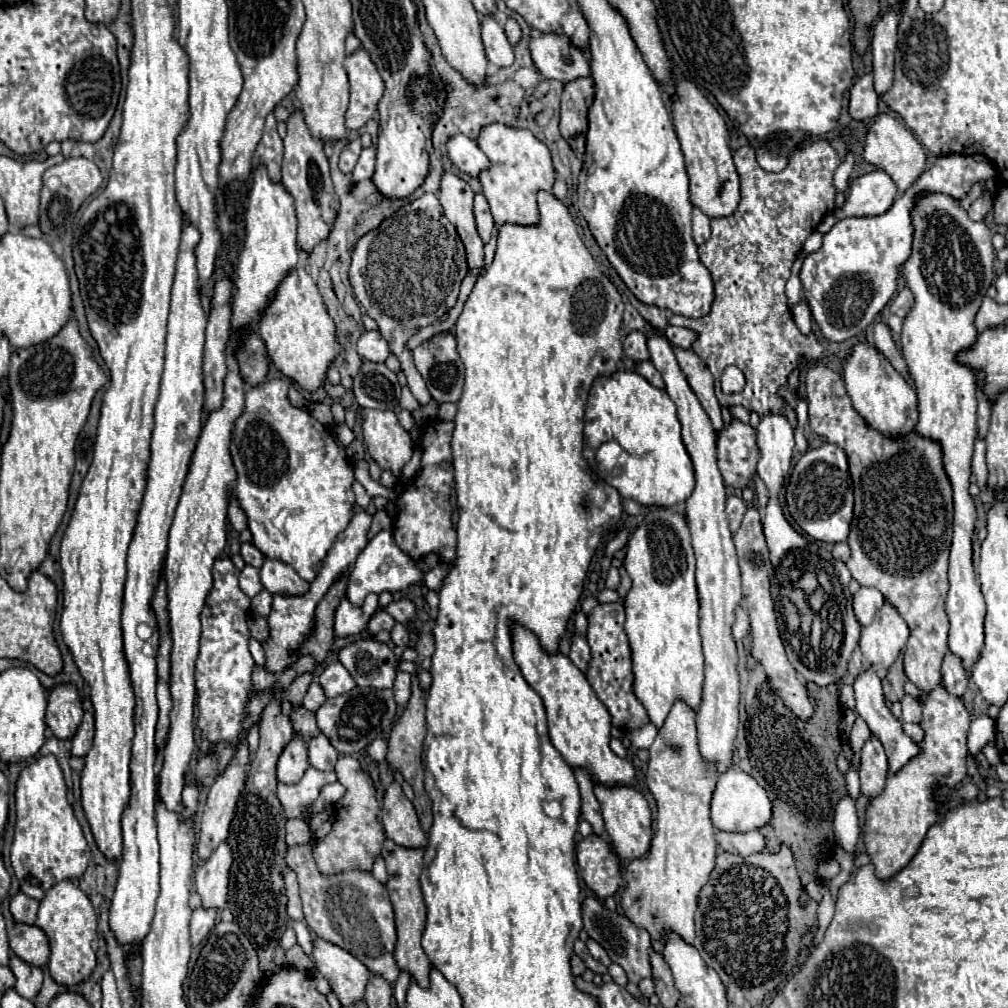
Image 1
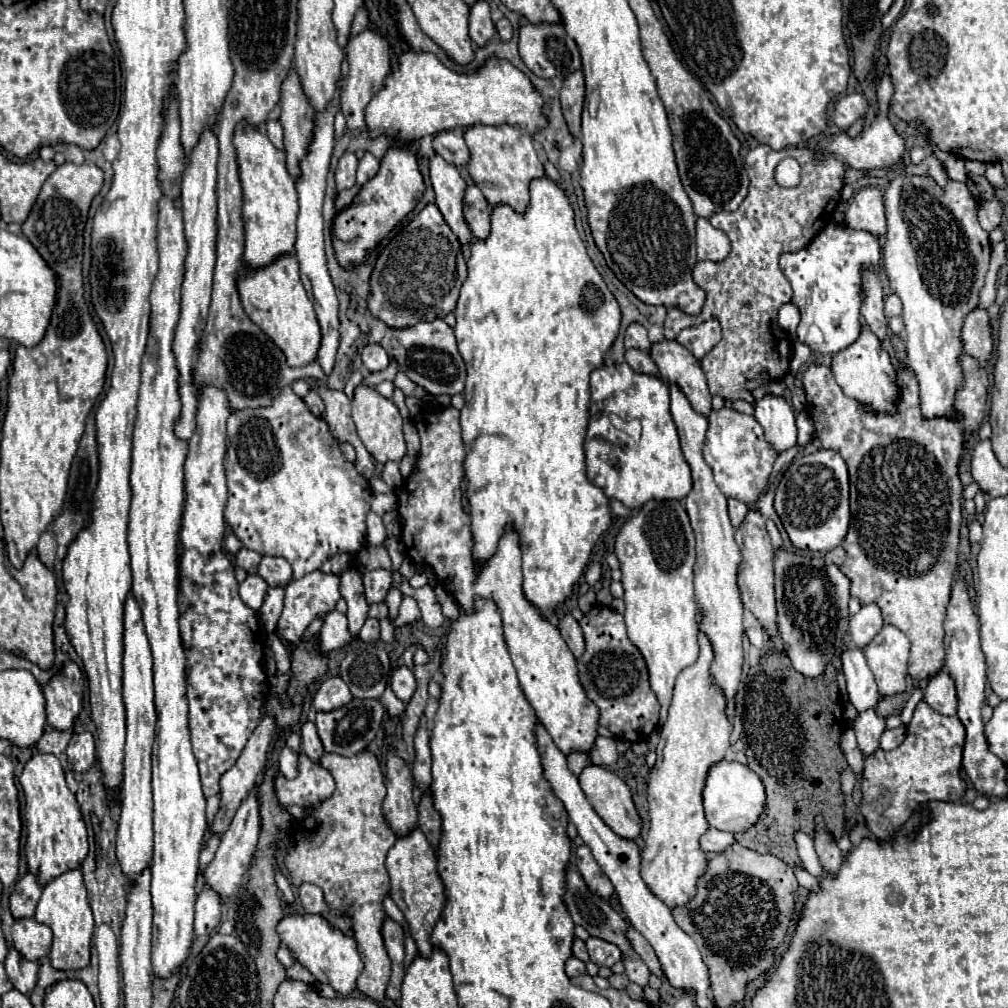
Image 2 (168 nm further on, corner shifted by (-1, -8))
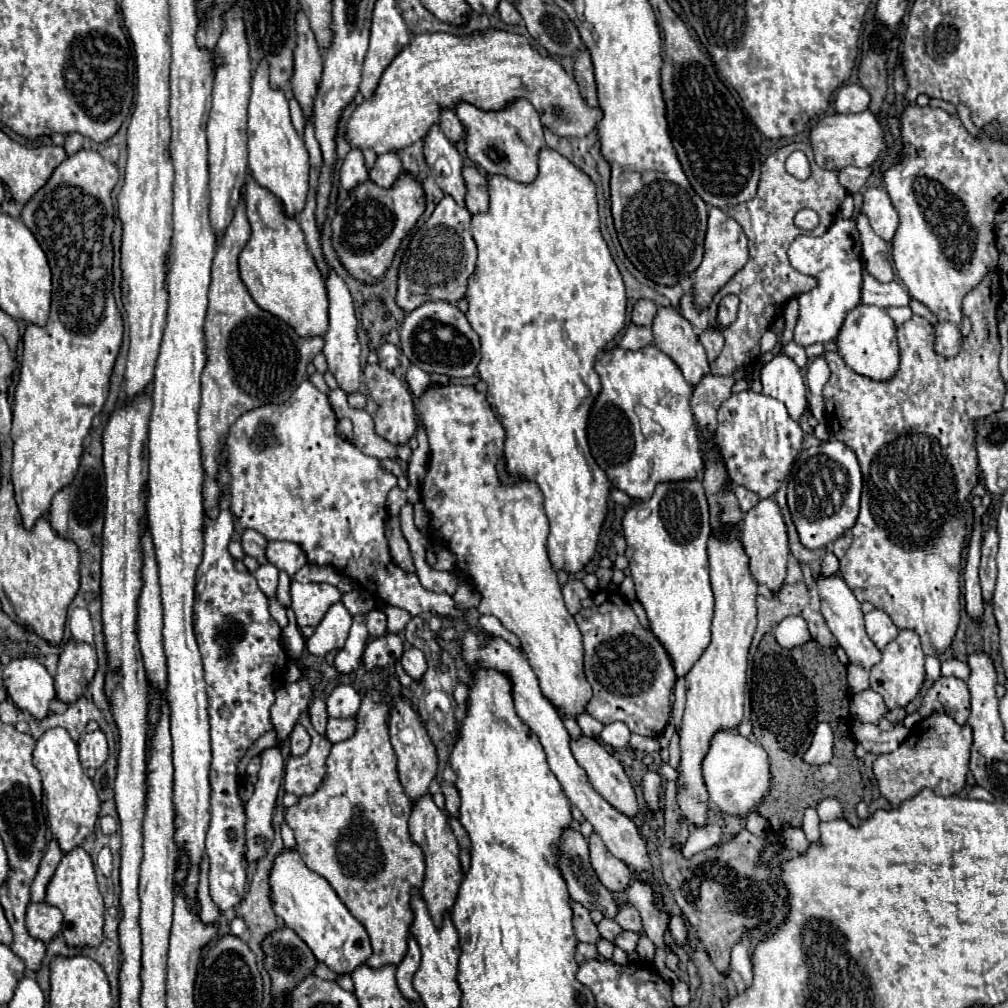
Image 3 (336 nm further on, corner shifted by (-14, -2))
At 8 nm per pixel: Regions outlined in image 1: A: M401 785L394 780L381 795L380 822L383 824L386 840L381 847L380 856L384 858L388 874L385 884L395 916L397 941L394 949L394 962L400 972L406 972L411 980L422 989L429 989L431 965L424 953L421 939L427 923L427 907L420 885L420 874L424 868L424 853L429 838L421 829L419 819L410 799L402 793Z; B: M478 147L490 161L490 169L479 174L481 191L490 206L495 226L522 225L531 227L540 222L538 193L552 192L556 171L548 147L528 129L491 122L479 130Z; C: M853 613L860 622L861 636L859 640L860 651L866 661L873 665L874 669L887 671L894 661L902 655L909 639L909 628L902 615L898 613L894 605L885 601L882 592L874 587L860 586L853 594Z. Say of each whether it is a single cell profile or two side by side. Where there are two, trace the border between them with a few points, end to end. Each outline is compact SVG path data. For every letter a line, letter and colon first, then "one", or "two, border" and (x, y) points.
A: two, border (386, 838), (390, 838), (397, 844), (407, 848), (421, 848), (424, 850)
B: one
C: two, border (885, 601), (874, 614), (872, 620), (862, 627)

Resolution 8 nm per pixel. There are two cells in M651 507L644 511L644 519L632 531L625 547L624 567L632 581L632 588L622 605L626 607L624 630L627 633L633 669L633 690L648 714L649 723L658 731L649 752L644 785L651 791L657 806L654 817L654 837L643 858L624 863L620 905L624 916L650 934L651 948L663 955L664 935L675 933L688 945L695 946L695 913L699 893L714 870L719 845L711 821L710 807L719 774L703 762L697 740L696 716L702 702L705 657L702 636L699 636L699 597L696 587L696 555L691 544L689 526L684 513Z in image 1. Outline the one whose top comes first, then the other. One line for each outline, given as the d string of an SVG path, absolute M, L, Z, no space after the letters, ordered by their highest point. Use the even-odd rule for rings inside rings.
M651 507L644 511L644 519L632 531L625 547L624 567L632 581L632 588L622 605L626 607L624 630L627 633L633 669L633 690L648 714L649 723L662 729L670 709L678 701L686 703L695 714L699 711L703 692L705 657L702 636L699 636L699 597L696 587L696 555L691 544L689 526L684 513L676 510Z
M678 701L670 709L670 714L658 731L656 740L649 752L647 772L644 785L651 791L657 806L654 817L654 837L651 846L643 858L624 863L623 884L621 886L620 905L624 916L634 925L650 934L651 948L658 955L663 955L664 935L675 933L688 945L695 946L695 913L697 911L699 893L706 885L714 870L719 845L715 840L715 828L711 821L710 807L719 774L703 762L697 740L696 716L690 707Z

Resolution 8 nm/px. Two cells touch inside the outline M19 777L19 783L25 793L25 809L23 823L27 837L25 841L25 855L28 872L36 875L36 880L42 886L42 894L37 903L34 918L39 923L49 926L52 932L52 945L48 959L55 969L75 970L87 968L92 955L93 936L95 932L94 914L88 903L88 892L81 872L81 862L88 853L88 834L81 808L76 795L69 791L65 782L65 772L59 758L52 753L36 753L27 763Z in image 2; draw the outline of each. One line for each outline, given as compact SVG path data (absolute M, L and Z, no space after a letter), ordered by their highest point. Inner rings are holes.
M36 753L24 767L19 783L25 793L25 855L28 872L36 875L40 885L45 886L61 873L81 866L88 853L88 834L76 795L69 791L65 782L59 758L52 753Z
M80 867L61 873L59 877L55 877L55 880L42 886L42 894L37 903L34 918L51 929L52 945L48 959L55 969L84 969L89 965L95 924L88 896Z

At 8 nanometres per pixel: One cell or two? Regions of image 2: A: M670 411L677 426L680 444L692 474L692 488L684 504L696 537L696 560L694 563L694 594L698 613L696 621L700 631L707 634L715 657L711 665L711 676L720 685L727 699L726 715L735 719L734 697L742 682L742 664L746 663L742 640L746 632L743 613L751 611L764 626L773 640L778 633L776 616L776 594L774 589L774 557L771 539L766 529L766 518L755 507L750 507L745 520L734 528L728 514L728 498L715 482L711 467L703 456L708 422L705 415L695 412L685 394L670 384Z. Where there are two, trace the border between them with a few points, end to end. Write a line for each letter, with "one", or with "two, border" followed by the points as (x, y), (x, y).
A: two, border (735, 528), (733, 537), (740, 551), (736, 584), (740, 601), (745, 611)

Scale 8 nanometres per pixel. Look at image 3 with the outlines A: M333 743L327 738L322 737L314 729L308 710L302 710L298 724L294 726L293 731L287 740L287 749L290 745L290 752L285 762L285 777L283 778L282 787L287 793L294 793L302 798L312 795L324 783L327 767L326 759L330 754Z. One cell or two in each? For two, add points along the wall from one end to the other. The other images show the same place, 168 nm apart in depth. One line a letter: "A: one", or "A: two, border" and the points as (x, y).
A: two, border (299, 721), (299, 724), (310, 737), (310, 744), (303, 754), (299, 756), (288, 755)

